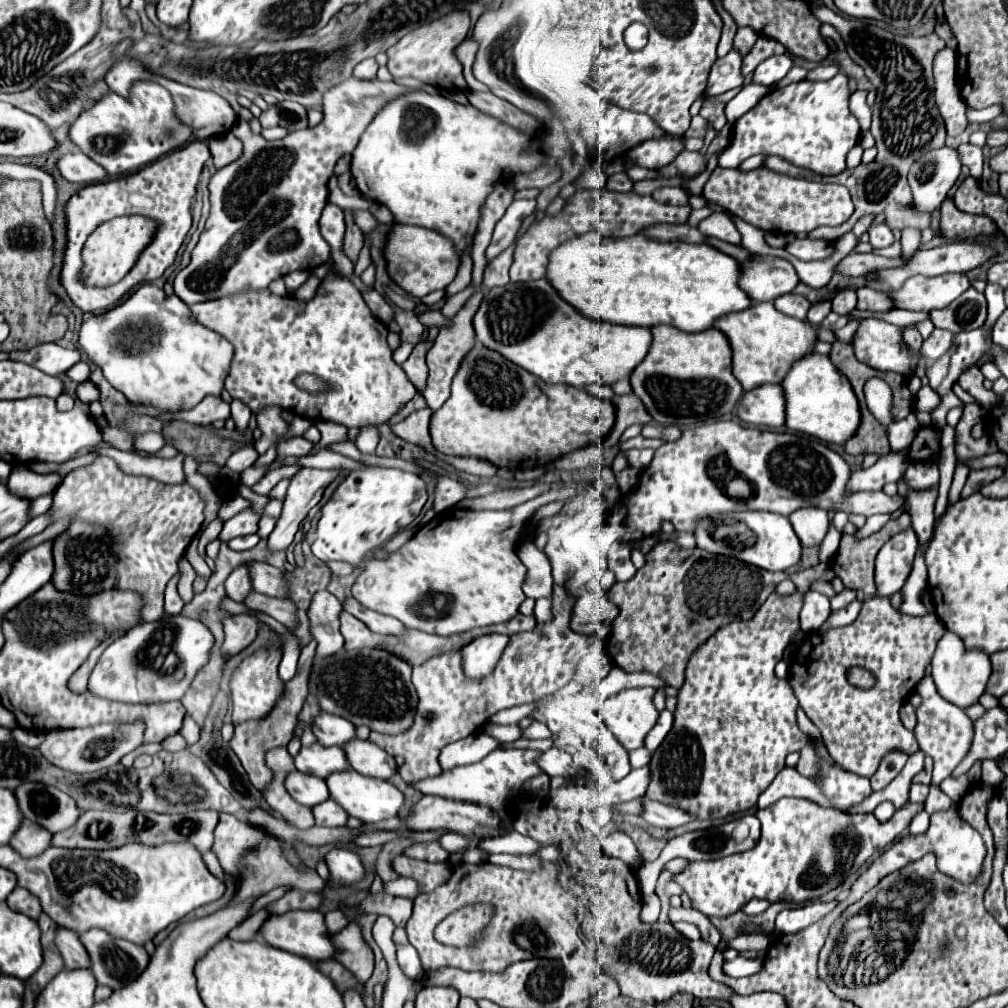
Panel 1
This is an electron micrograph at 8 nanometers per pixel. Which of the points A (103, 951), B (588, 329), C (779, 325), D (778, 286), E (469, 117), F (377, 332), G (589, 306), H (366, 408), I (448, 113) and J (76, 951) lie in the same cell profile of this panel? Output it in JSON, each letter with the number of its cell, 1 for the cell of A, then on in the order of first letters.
{"A":1,"B":2,"C":3,"D":4,"E":5,"F":6,"G":7,"H":6,"I":5,"J":8}

